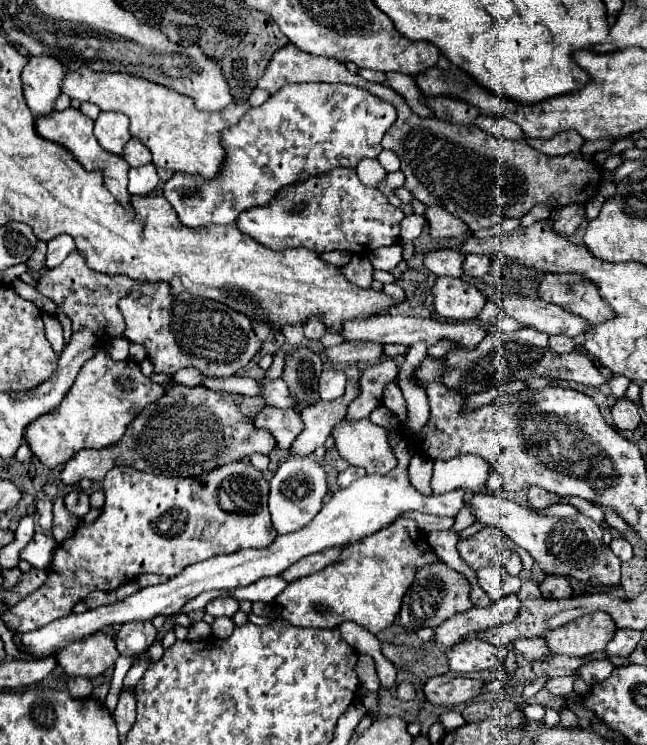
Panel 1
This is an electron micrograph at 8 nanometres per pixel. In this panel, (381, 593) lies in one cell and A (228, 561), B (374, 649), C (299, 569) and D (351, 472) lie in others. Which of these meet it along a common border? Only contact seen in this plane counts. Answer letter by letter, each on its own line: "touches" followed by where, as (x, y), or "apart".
A: touches (372, 534)
B: touches (358, 625)
C: touches (318, 570)
D: apart

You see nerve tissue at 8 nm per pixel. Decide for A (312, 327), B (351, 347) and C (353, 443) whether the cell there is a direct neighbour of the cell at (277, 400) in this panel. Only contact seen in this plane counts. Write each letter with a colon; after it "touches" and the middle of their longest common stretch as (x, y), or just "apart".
A: apart
B: apart
C: apart

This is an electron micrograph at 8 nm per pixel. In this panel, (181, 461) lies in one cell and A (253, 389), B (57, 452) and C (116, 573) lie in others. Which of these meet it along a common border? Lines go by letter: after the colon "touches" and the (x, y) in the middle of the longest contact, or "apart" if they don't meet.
A: touches (229, 392)
B: touches (120, 438)
C: touches (171, 475)

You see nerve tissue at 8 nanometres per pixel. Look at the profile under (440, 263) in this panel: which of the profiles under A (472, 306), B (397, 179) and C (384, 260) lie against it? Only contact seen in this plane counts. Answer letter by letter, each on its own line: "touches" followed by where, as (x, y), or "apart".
A: touches (449, 276)
B: apart
C: apart

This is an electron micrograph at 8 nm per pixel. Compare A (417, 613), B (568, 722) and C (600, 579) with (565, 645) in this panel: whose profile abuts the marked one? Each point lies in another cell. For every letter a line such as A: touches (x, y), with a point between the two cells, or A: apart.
A: apart
B: apart
C: apart

